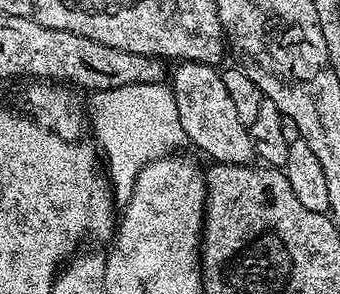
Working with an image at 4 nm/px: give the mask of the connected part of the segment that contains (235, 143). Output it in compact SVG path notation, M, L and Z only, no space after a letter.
M179 63L174 66L173 92L177 103L177 115L181 115L181 127L187 141L195 144L212 162L220 165L250 165L256 160L255 145L251 142L249 127L241 123L237 110L225 91L222 72L214 65Z

